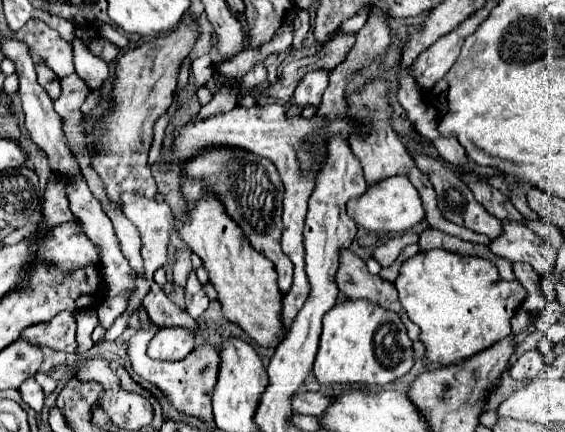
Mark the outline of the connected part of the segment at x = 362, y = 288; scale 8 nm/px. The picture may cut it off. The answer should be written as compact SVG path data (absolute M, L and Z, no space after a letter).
M340 249L338 253L340 253L340 267L336 271L336 285L346 295L346 299L350 299L350 301L368 299L370 303L380 305L382 309L398 313L402 323L406 325L408 337L412 341L418 341L420 329L406 317L406 311L402 309L402 305L398 301L396 287L392 283L380 279L378 275L370 275L366 269L366 263L350 249Z

